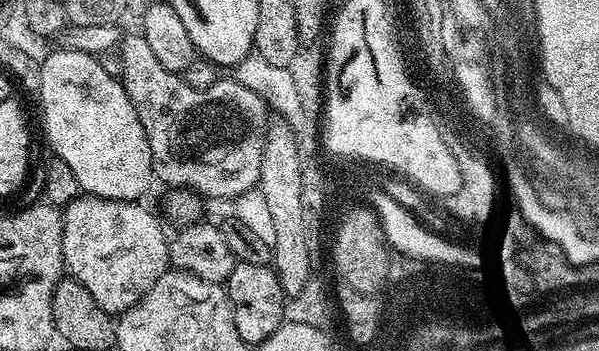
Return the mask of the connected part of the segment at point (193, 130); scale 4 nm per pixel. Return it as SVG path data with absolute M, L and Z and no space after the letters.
M142 35L125 36L118 46L118 54L122 63L119 80L130 103L134 103L134 111L142 123L142 131L146 131L152 156L152 172L157 182L161 181L167 187L191 189L204 199L235 199L259 186L259 169L262 167L264 141L270 124L268 102L250 91L250 87L242 87L242 83L235 79L217 79L210 87L206 87L204 93L194 91L194 87L185 83L181 74L166 71L166 67L158 63L154 50Z

